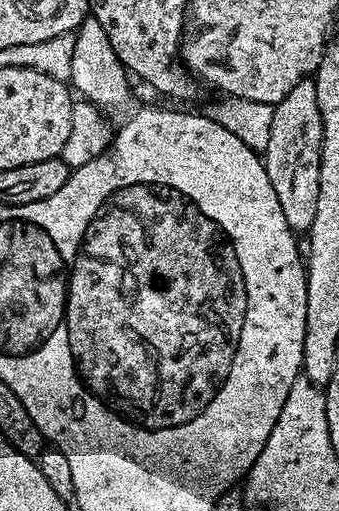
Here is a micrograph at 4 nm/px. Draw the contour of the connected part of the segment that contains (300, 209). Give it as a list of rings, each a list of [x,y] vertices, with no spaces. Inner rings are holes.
[[[306,77],[274,106],[271,137],[267,137],[267,149],[263,153],[271,189],[275,189],[275,197],[279,197],[279,209],[283,209],[283,217],[287,217],[287,225],[295,233],[308,232],[309,226],[315,221],[322,141],[323,121],[317,88],[312,78]]]

